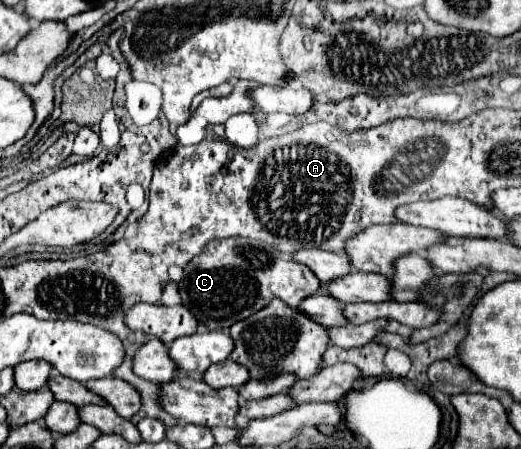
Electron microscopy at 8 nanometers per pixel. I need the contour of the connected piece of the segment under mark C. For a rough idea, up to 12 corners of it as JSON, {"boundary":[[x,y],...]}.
{"boundary":[[244,237],[184,267],[182,305],[226,331],[318,293],[304,263]]}

